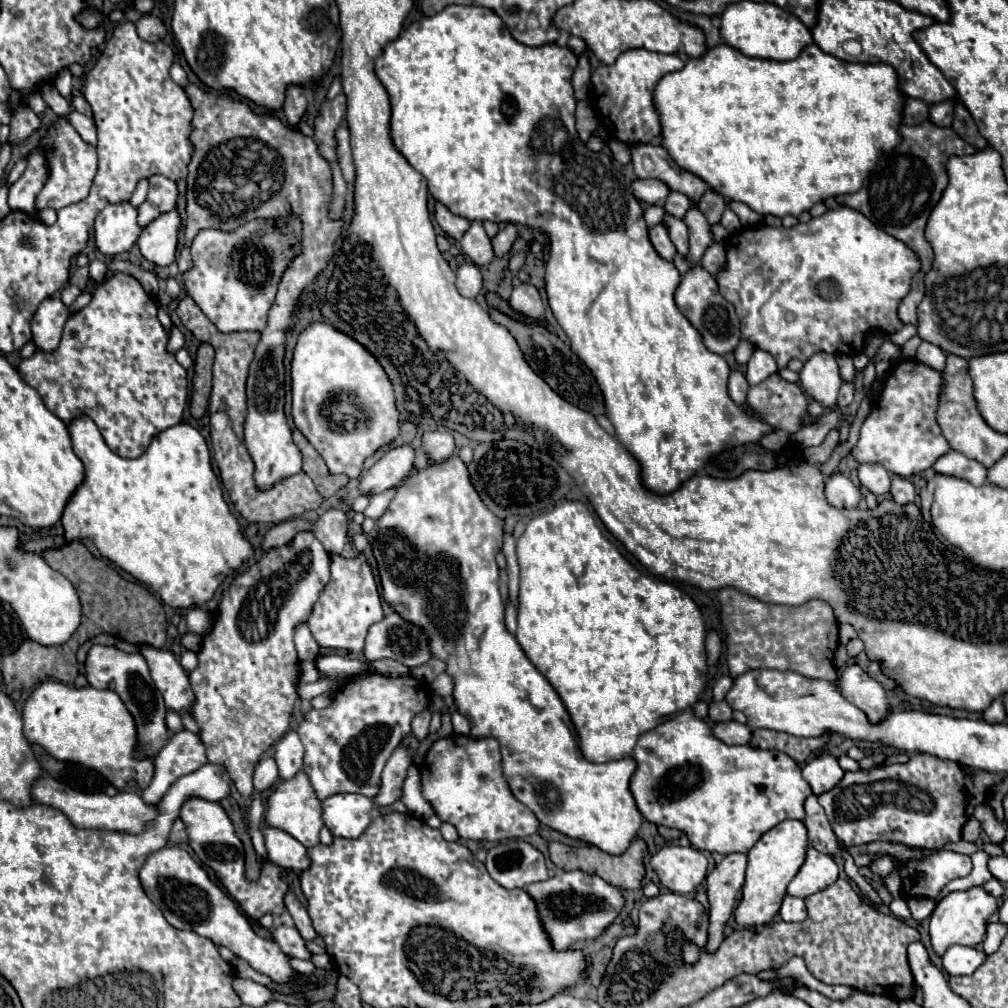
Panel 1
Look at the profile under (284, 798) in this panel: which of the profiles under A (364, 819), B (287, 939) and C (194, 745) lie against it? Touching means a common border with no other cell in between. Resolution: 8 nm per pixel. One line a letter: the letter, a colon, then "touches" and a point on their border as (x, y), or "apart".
A: touches (321, 814)
B: apart
C: apart

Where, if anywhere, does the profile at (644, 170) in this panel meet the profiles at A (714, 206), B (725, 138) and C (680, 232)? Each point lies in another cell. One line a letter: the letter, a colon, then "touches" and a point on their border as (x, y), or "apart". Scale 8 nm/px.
A: touches (703, 196)
B: touches (685, 168)
C: apart

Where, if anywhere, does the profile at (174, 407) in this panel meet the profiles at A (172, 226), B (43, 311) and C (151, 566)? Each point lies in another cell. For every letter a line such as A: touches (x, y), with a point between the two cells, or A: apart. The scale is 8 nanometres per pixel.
A: apart
B: touches (59, 341)
C: touches (109, 446)

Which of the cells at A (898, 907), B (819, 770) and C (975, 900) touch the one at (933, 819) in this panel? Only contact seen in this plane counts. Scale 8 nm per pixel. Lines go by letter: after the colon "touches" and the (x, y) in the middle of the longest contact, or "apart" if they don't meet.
A: apart
B: touches (834, 786)
C: apart

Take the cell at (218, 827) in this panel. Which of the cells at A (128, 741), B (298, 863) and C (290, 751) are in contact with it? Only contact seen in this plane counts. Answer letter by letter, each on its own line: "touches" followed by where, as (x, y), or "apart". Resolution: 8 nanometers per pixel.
A: apart
B: touches (275, 864)
C: apart

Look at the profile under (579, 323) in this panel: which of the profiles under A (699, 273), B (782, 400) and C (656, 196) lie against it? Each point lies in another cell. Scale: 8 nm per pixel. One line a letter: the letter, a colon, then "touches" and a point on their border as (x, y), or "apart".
A: touches (692, 324)
B: touches (759, 420)
C: touches (635, 195)

